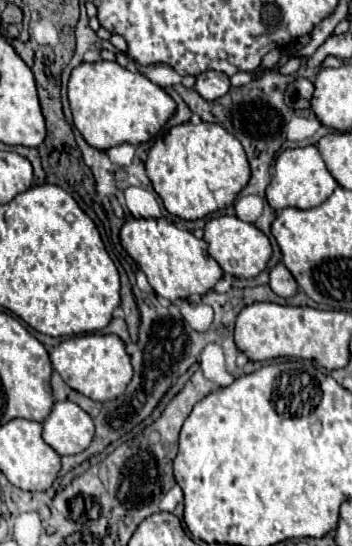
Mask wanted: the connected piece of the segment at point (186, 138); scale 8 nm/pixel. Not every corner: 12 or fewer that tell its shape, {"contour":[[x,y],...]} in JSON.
{"contour":[[186,122],[156,138],[146,172],[164,208],[198,220],[250,180],[242,144]]}

